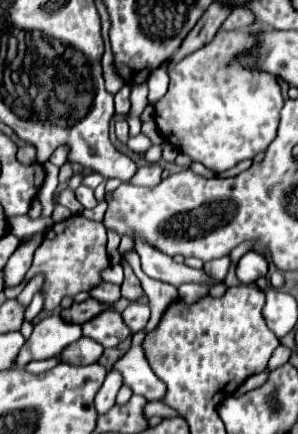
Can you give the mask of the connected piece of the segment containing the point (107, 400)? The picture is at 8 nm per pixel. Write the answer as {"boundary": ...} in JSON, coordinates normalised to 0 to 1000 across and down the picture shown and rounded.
{"boundary":[[[383,853],[362,857],[349,885],[336,889],[336,899],[329,899],[322,917],[315,917],[315,935],[322,935],[329,954],[356,954],[383,935],[403,889],[409,889],[409,866],[396,857],[383,857]]]}

